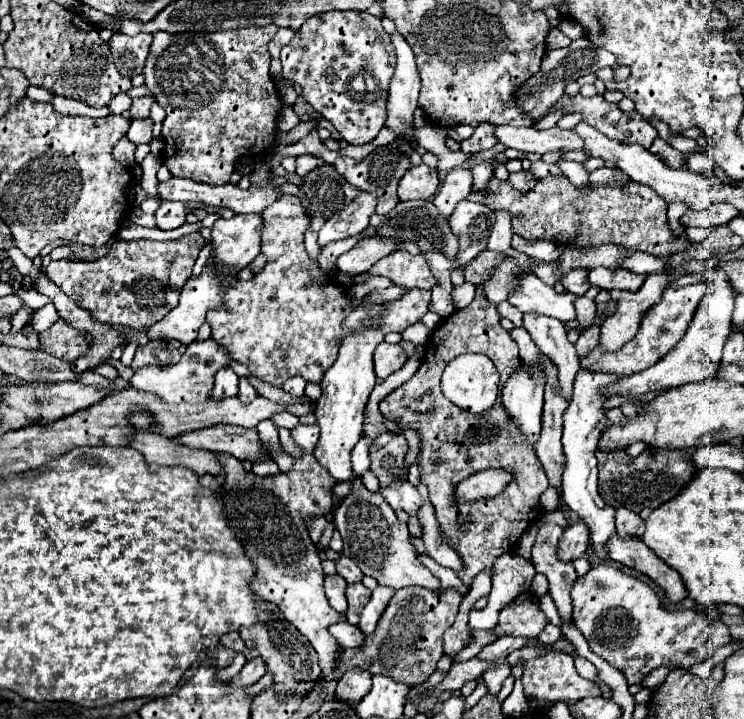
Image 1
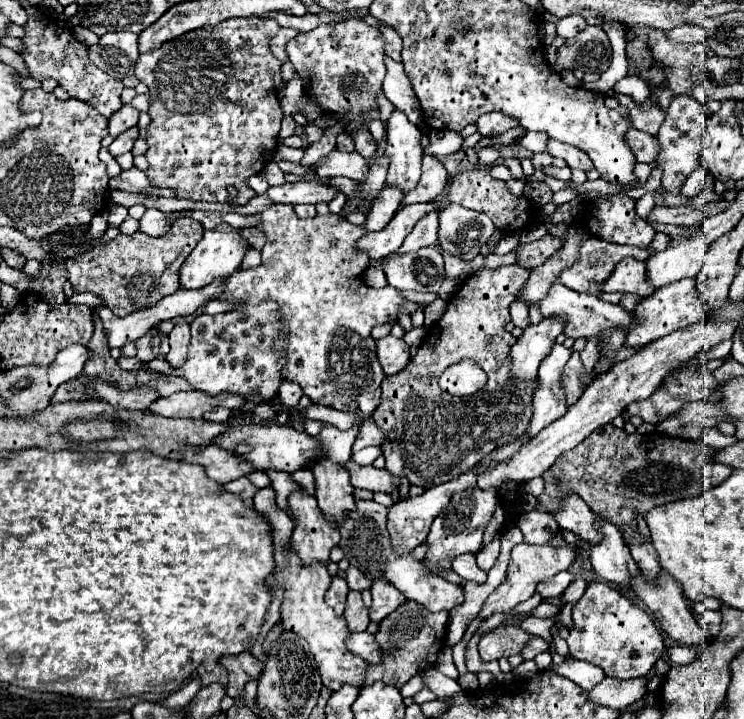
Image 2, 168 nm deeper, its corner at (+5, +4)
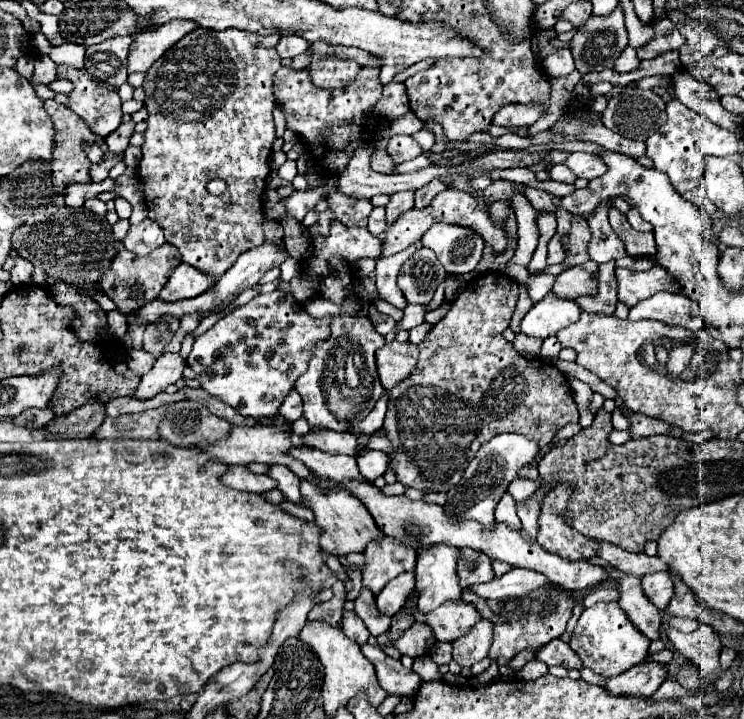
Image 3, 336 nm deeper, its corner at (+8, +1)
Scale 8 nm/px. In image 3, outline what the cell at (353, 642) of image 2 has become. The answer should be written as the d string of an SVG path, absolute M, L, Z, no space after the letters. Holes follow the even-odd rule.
M362 644L360 646L362 654L374 664L376 668L376 676L380 686L388 692L388 694L402 694L402 696L412 696L414 692L418 692L420 688L420 678L412 672L406 670L400 660L384 654L376 644Z

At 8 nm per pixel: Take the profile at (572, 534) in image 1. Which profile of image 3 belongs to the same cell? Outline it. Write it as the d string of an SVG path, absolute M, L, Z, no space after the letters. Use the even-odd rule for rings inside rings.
M480 618L464 636L460 636L452 646L452 658L460 664L460 666L472 666L476 662L480 662L482 658L486 658L488 648L492 644L492 634L490 634L490 620Z

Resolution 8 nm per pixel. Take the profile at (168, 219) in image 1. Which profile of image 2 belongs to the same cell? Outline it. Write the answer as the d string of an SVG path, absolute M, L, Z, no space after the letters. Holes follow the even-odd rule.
M147 209L139 221L139 231L149 237L161 237L169 231L169 227L171 225L165 221L165 213L161 213L157 209Z

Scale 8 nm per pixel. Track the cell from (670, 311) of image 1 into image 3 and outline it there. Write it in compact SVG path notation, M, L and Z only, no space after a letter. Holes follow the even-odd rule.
M658 292L652 298L646 298L638 302L632 310L630 316L632 320L660 320L668 326L680 326L686 330L700 330L704 326L702 312L694 300L686 298L680 292Z

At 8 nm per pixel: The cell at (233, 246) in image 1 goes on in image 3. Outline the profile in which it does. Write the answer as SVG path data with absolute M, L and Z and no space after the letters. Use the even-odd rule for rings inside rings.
M182 262L172 272L166 288L162 288L158 298L166 300L166 302L192 298L192 296L198 296L198 294L206 292L212 284L214 284L214 278L210 278L206 272L194 268L194 266L186 264L186 262Z

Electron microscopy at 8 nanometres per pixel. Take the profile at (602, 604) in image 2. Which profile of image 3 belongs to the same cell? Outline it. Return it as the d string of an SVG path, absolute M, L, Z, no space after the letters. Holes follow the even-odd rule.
M598 602L586 608L580 614L576 630L570 638L570 648L578 654L582 664L604 678L618 676L630 670L632 666L646 662L648 646L650 640L638 628L634 628L634 624L628 620L626 612L618 606L618 602Z

